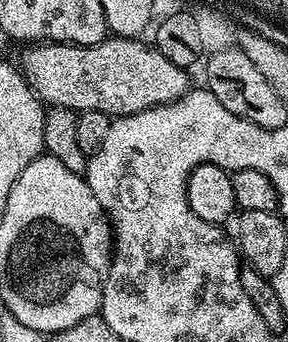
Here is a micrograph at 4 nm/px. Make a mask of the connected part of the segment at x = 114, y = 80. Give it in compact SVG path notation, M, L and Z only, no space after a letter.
M107 37L101 43L80 47L74 43L38 43L24 48L19 62L19 70L26 83L33 89L33 94L46 104L54 103L57 107L66 107L69 111L84 113L98 111L110 117L134 115L164 103L174 103L190 90L190 72L184 67L167 61L156 45L149 47L140 38L123 39Z

